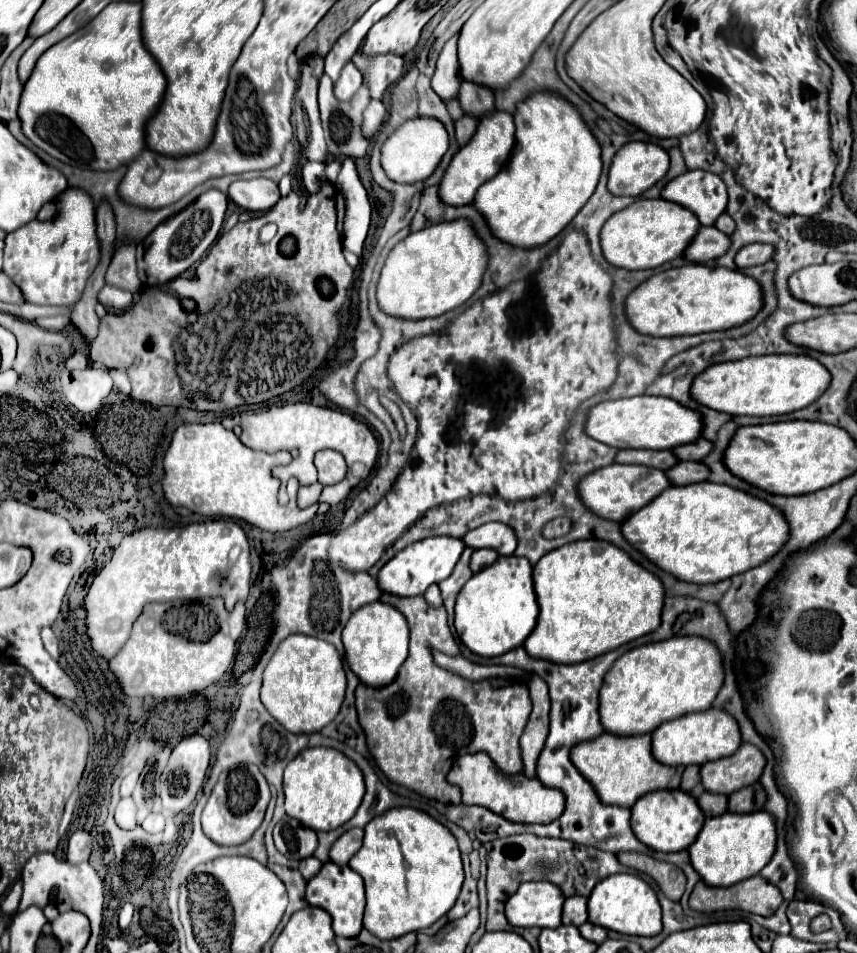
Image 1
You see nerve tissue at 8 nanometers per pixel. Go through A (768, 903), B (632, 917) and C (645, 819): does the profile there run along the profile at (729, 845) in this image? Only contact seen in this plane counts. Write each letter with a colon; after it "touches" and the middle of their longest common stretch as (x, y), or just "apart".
A: touches (729, 885)
B: apart
C: touches (698, 834)

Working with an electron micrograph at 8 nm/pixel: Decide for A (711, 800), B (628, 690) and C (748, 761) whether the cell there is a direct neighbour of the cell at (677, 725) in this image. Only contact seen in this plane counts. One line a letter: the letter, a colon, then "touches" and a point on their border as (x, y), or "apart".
A: apart
B: touches (681, 715)
C: touches (722, 757)

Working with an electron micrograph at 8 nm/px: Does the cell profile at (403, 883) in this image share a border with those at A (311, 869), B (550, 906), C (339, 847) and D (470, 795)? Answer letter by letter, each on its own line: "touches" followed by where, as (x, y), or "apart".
A: apart
B: apart
C: touches (360, 846)
D: apart

